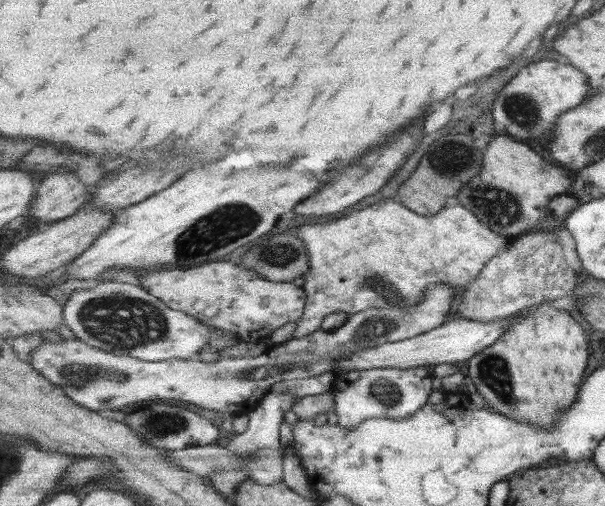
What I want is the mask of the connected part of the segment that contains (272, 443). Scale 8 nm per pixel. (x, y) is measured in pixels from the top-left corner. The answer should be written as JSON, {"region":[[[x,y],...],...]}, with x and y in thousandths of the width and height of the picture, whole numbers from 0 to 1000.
{"region":[[[540,735],[531,741],[519,741],[517,745],[506,745],[504,749],[481,749],[474,753],[463,753],[436,781],[430,798],[412,816],[413,834],[405,856],[395,856],[382,866],[379,877],[374,881],[383,893],[388,893],[398,907],[410,903],[426,887],[453,887],[468,889],[464,883],[464,836],[468,836],[468,816],[481,810],[483,804],[499,785],[507,785],[517,779],[540,777],[550,773],[555,761],[555,749],[560,737]]]}

